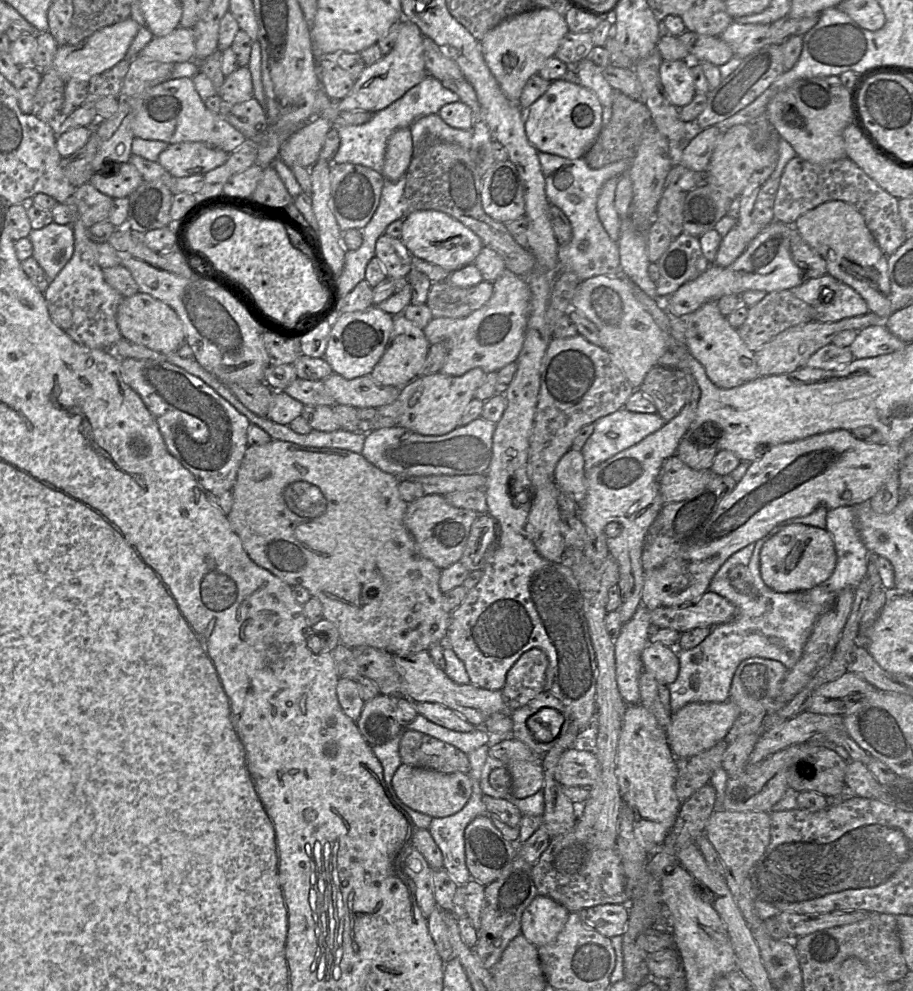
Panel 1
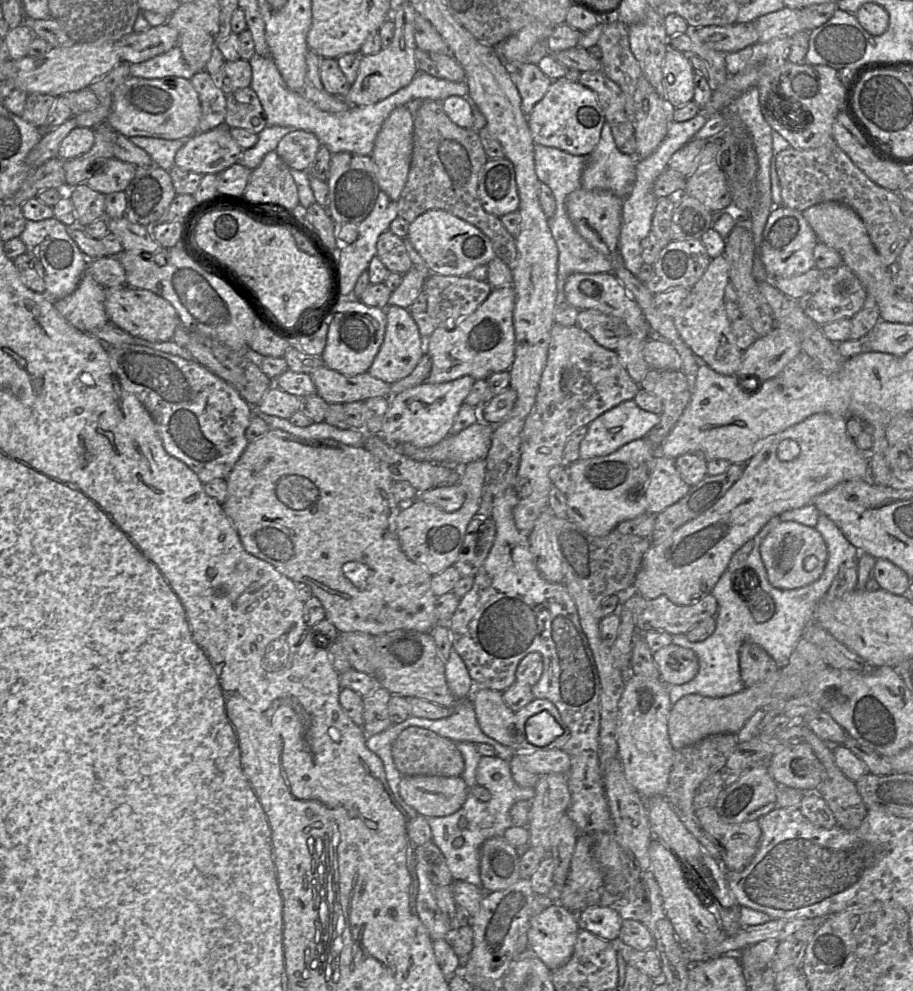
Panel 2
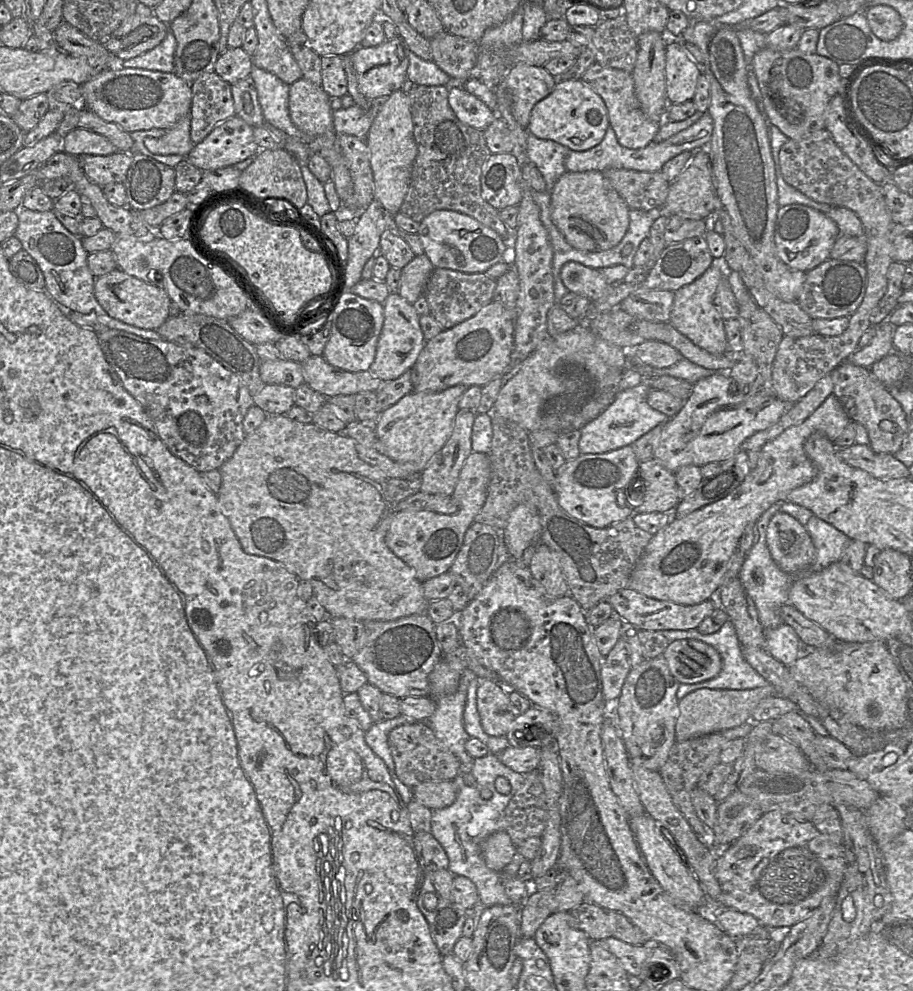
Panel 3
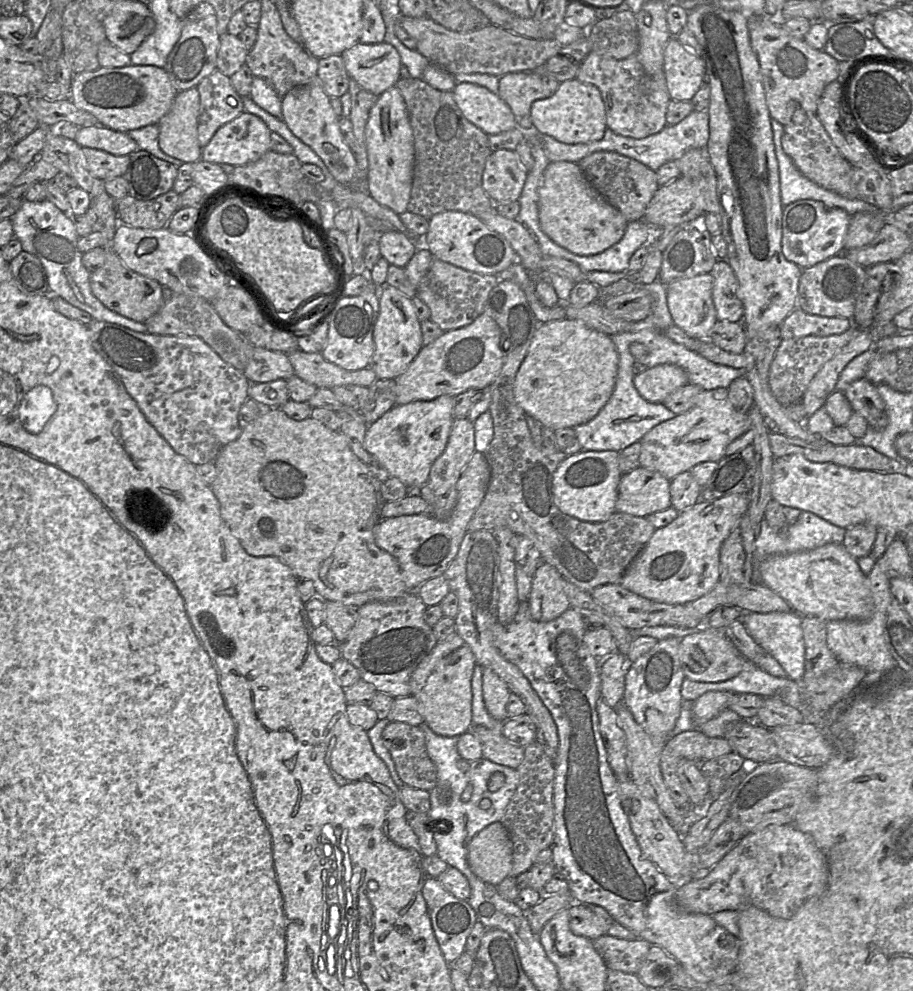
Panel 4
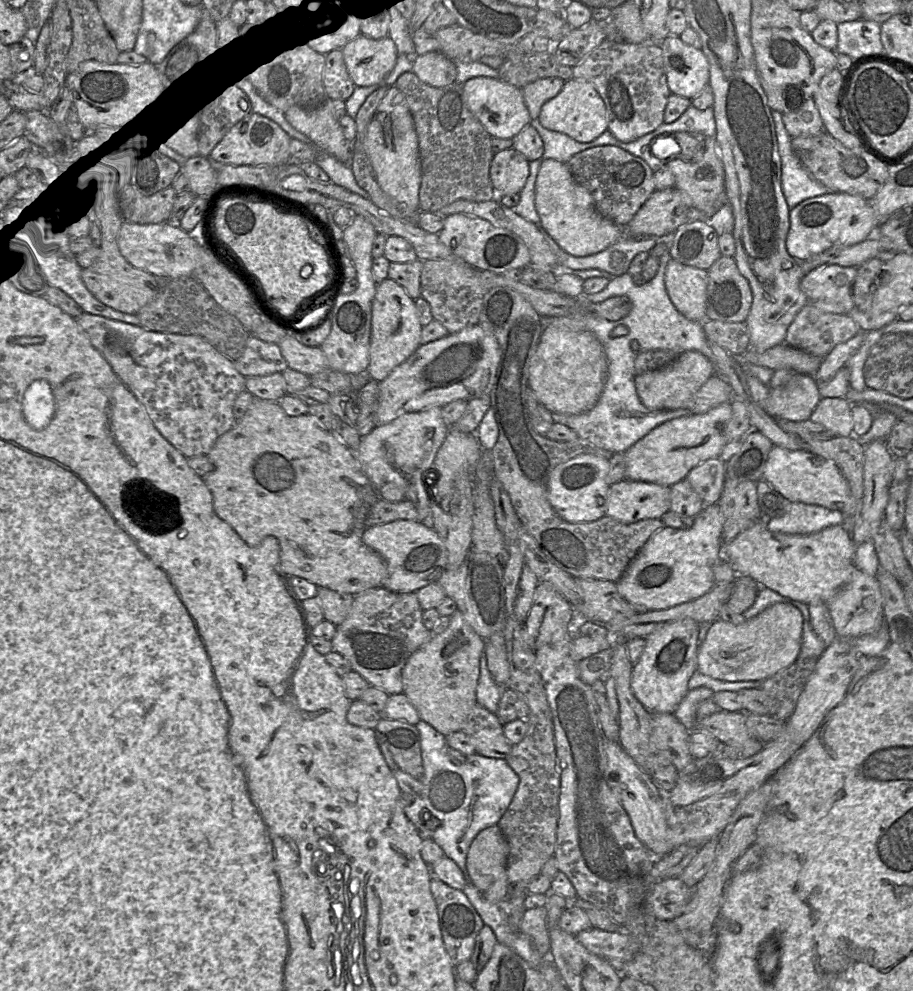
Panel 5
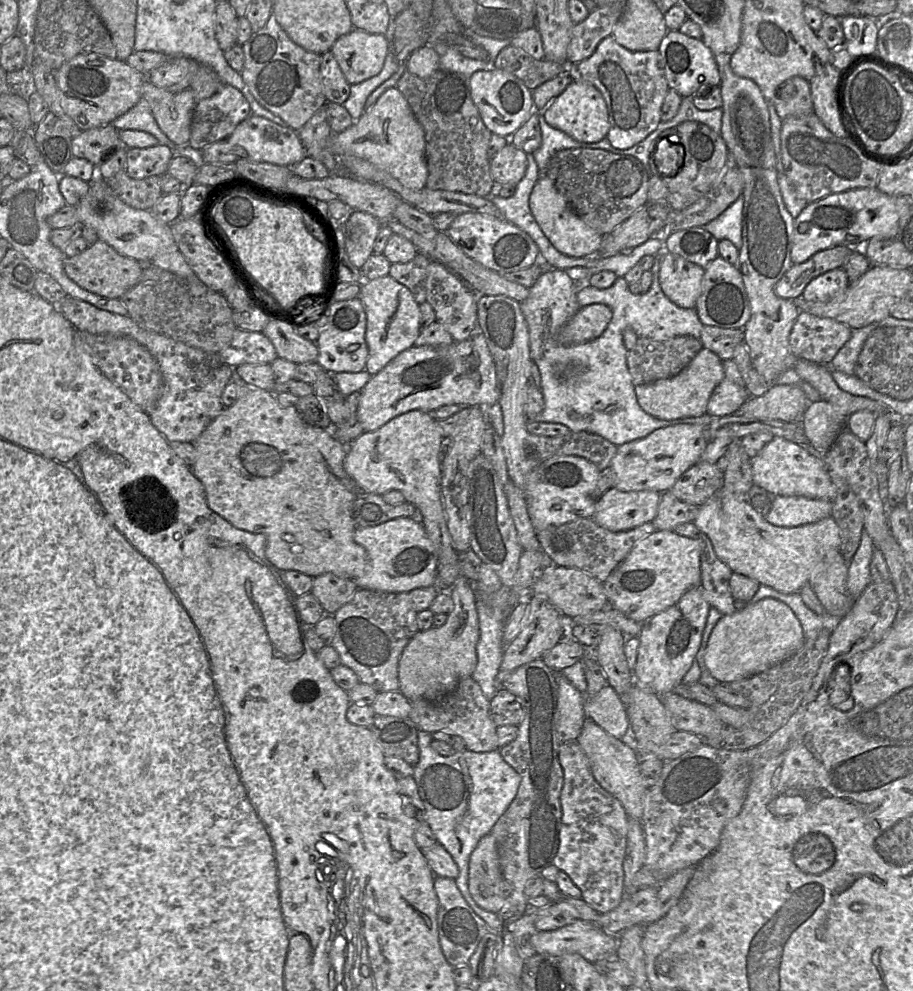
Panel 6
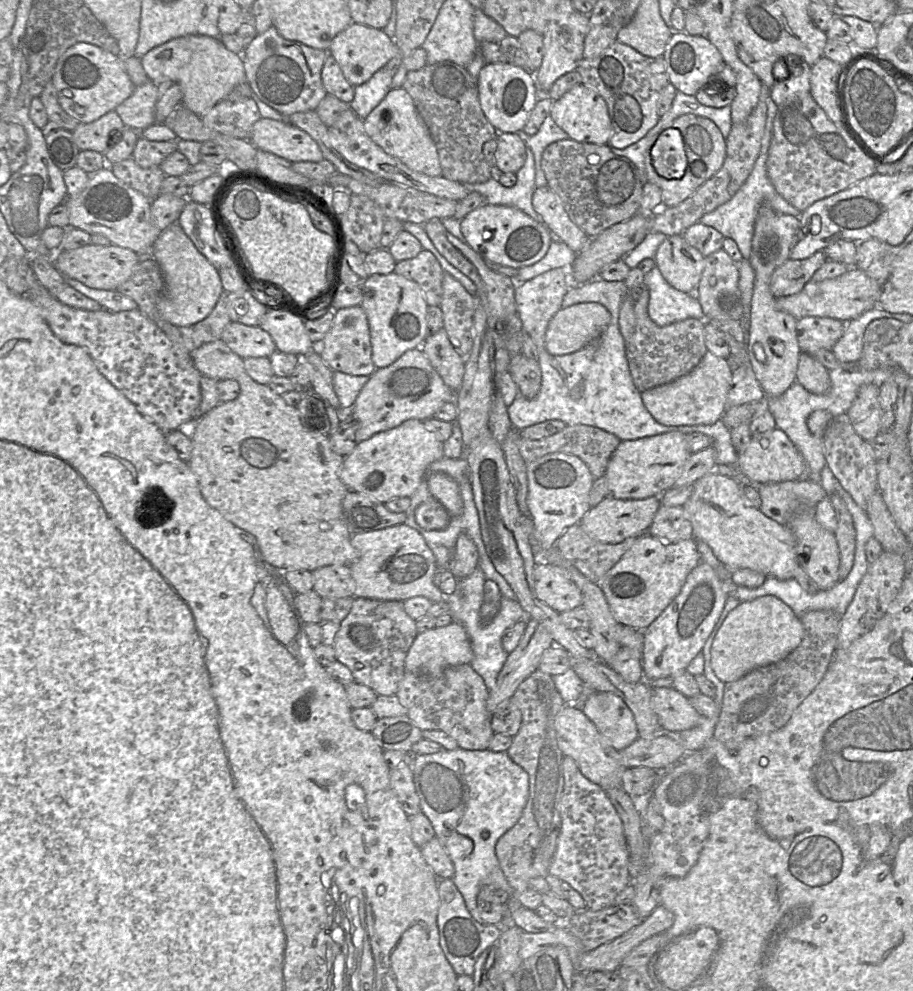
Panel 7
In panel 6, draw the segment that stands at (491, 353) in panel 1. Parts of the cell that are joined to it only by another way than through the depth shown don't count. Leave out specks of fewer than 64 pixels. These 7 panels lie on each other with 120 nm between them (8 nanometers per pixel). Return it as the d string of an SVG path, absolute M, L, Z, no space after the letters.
M482 332L471 334L466 340L453 342L447 346L412 346L399 353L380 372L371 376L361 390L357 419L364 432L373 432L391 419L413 410L432 413L445 405L460 407L490 407L498 403L500 397L496 367Z

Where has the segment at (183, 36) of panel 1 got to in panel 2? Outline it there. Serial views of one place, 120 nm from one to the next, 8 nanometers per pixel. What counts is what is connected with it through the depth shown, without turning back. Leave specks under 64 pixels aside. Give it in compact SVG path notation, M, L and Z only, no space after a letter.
M165 23L151 26L145 32L131 32L122 37L118 44L121 60L130 64L138 64L177 46L178 32Z

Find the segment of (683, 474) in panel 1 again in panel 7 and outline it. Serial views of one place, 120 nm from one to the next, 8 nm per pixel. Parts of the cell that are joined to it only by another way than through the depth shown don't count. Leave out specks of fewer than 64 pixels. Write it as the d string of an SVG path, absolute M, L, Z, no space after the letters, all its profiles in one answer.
M608 495L598 505L591 507L579 524L592 538L606 544L618 544L629 537L640 537L647 534L660 506L660 496L639 500L622 500Z

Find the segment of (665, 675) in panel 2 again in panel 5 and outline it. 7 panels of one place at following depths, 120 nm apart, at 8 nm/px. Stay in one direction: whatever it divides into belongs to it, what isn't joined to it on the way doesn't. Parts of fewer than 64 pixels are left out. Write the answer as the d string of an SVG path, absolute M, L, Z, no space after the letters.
M776 603L741 625L716 620L697 652L697 670L727 682L757 681L773 676L794 663L801 648L803 618L789 603Z

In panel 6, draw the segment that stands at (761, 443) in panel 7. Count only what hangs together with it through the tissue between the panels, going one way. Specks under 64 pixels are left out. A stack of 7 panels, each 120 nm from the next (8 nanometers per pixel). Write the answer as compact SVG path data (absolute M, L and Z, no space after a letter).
M775 436L753 459L751 459L755 485L780 496L804 496L827 499L832 502L835 487L818 456L803 445Z

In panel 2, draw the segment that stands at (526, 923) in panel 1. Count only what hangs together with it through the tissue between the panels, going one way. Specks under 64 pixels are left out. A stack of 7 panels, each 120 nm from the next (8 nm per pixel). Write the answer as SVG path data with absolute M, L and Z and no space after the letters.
M553 904L530 918L529 951L550 970L560 968L572 956L579 929L572 911Z

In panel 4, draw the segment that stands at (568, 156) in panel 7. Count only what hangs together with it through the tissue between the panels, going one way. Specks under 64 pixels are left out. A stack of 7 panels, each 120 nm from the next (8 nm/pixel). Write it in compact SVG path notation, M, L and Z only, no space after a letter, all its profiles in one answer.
M598 151L582 158L578 165L591 185L616 209L628 222L642 220L645 211L660 187L657 171L617 152Z

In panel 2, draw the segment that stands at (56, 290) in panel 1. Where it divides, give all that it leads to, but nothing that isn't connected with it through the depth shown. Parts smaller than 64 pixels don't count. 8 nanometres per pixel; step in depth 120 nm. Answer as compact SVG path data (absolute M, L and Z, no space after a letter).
M87 269L71 294L53 301L59 314L82 332L97 331L108 322L105 289L94 280Z

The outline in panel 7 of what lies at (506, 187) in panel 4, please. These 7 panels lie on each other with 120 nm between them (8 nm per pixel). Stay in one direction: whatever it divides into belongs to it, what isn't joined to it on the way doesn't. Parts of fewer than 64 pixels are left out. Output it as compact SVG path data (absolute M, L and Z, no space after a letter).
M499 133L495 151L495 170L499 173L517 173L524 165L526 144L522 133Z

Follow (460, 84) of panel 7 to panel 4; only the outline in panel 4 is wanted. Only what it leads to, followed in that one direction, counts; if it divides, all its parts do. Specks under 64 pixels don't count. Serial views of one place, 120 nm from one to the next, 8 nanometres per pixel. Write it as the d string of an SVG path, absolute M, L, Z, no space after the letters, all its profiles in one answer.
M400 78L396 87L401 92L414 135L414 170L411 197L407 211L430 219L444 211L461 211L478 216L490 211L494 202L482 187L485 162L491 154L488 134L465 118L452 91L433 88L422 79Z

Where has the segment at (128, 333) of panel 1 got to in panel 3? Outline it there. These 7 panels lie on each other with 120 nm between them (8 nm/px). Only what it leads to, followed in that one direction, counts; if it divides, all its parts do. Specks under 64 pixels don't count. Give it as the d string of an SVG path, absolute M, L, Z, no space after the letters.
M118 267L105 275L95 278L94 294L108 315L143 329L156 330L171 315L181 312L174 306L174 303L163 289L145 283L123 272Z

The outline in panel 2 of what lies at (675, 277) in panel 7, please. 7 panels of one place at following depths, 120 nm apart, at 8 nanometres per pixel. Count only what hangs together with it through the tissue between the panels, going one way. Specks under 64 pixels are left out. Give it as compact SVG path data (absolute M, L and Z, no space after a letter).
M724 254L711 259L701 279L689 289L688 296L673 317L675 327L694 355L711 369L722 375L735 375L743 351L739 349L725 310L725 288L730 282L730 266Z

